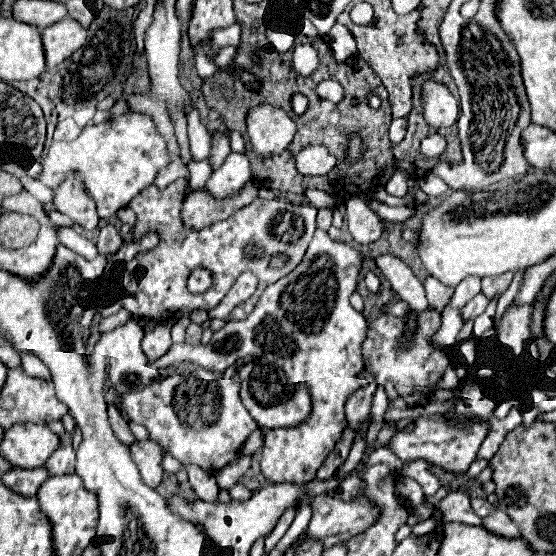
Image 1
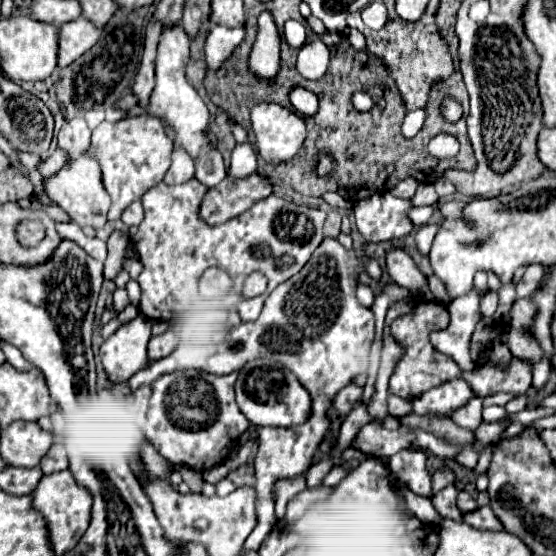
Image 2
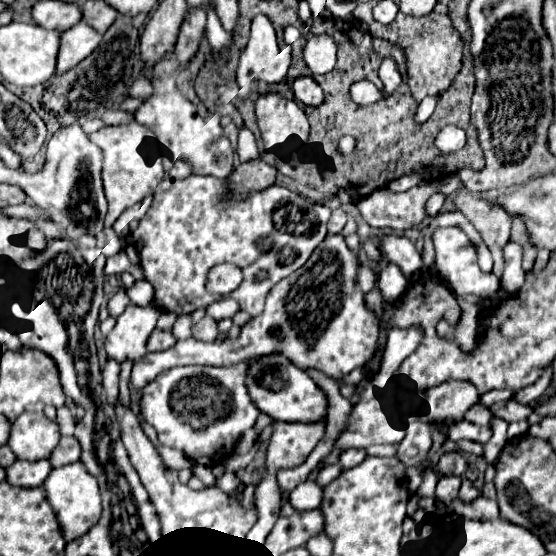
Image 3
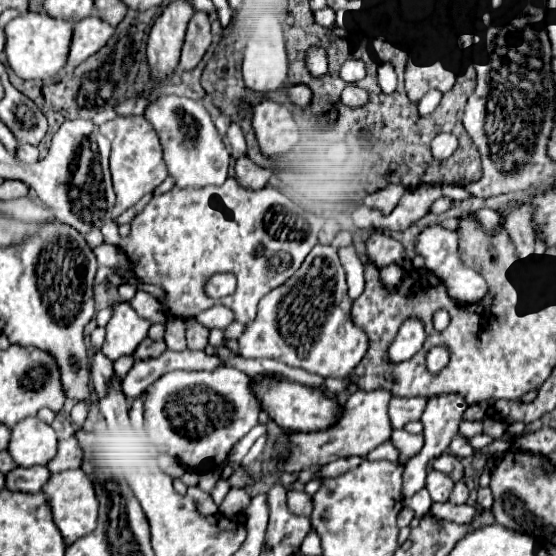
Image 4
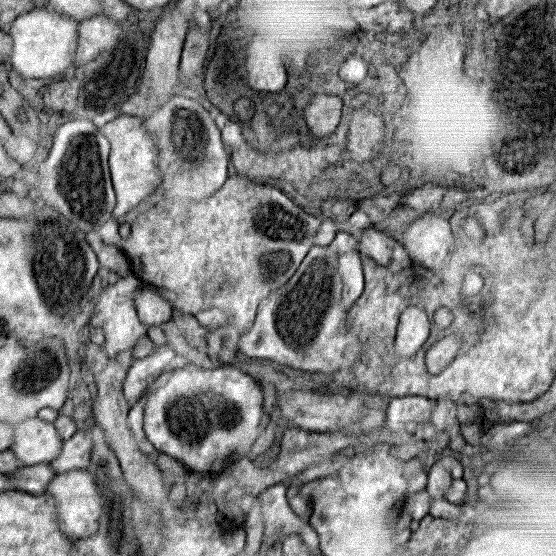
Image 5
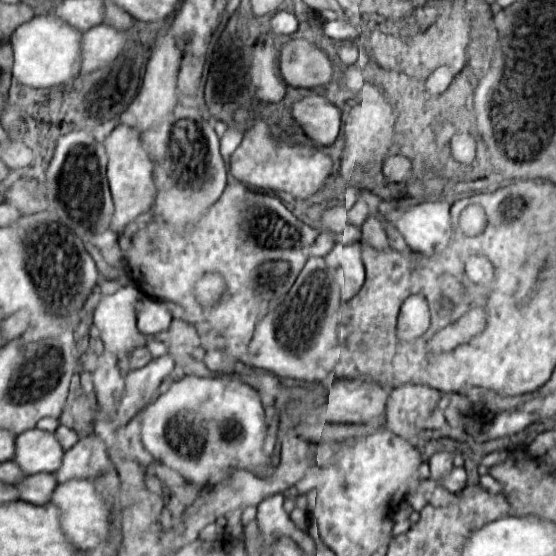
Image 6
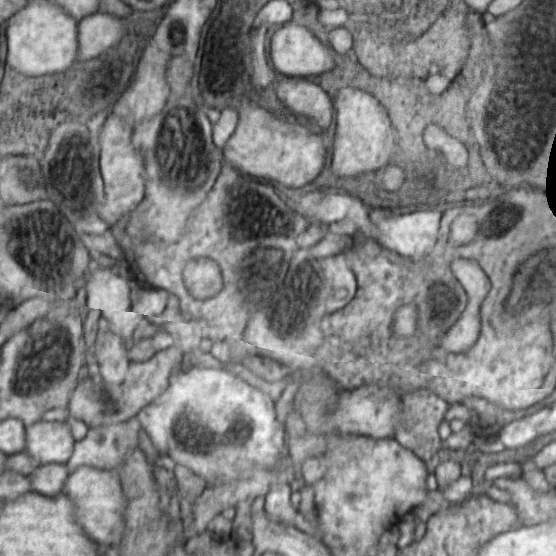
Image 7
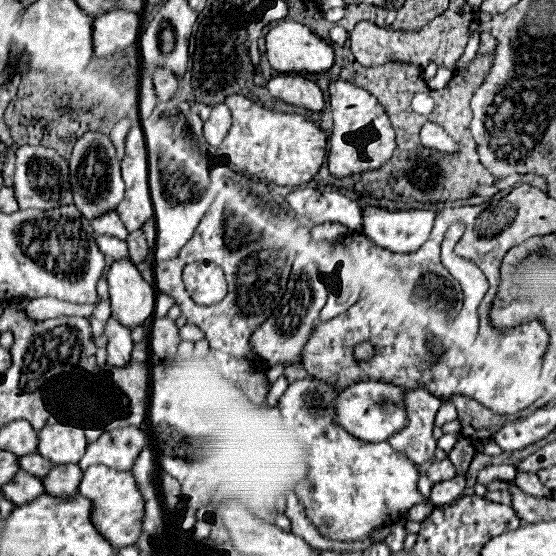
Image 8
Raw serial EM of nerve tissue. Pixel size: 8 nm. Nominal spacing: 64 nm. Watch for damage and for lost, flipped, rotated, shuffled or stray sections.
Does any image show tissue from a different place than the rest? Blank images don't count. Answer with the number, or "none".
none

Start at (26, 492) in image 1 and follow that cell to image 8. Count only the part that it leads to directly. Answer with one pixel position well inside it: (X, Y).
(64, 480)

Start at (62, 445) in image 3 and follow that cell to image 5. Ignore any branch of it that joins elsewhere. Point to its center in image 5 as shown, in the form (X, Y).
(77, 453)

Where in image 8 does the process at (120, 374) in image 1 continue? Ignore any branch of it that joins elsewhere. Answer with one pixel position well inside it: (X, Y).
(132, 301)

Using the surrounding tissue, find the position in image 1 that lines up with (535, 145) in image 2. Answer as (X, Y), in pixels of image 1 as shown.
(526, 144)

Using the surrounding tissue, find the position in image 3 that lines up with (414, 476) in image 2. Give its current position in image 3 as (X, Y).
(420, 469)

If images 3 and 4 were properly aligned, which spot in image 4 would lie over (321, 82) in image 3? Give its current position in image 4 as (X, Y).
(315, 89)

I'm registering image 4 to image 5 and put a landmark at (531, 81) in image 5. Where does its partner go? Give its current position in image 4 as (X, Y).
(531, 81)

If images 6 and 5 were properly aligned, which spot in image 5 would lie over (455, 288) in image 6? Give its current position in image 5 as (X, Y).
(454, 298)

